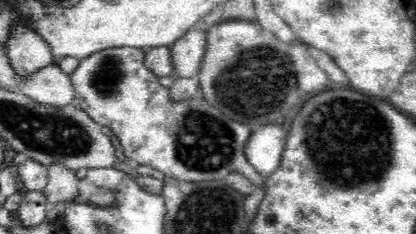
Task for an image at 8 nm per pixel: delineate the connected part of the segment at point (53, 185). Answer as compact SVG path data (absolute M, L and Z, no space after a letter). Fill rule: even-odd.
M51 165L48 168L45 191L49 207L61 202L70 204L82 194L80 179L77 178L75 171L65 165Z

